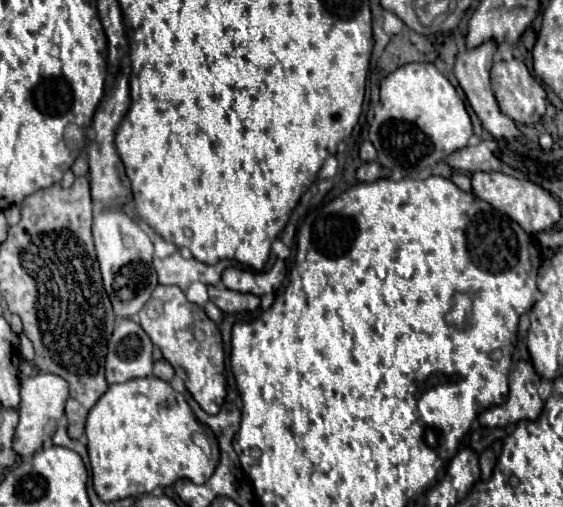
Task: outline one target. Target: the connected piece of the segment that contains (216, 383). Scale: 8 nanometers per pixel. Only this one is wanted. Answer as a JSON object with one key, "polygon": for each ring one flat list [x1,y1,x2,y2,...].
{"polygon":[[157,286,151,300,139,312,139,324,163,352,163,358,175,368,175,374,185,382,195,402,207,414,217,414,225,400,225,352,221,332,205,310,189,302,179,286]]}

